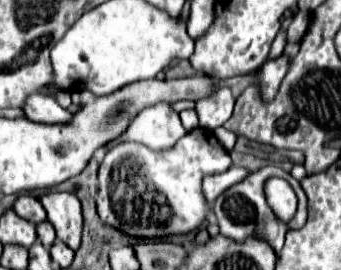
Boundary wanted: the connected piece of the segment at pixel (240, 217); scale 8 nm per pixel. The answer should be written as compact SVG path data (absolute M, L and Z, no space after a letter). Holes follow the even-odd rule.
M266 166L262 170L256 170L252 172L250 176L246 176L246 180L234 184L234 188L228 188L226 192L222 192L222 196L218 196L218 200L214 202L214 214L218 218L218 226L220 226L220 232L228 238L234 238L234 240L244 240L248 238L250 234L252 236L258 236L258 238L264 238L272 248L274 252L280 252L282 246L284 246L284 238L286 238L286 232L288 230L296 230L296 228L302 228L306 224L306 194L300 182L295 178L292 178L288 172L284 172L282 168L278 166ZM268 178L284 178L294 189L296 196L298 196L298 208L296 208L296 214L290 222L282 222L274 210L270 208L270 204L266 202L266 196L264 196L264 184Z

